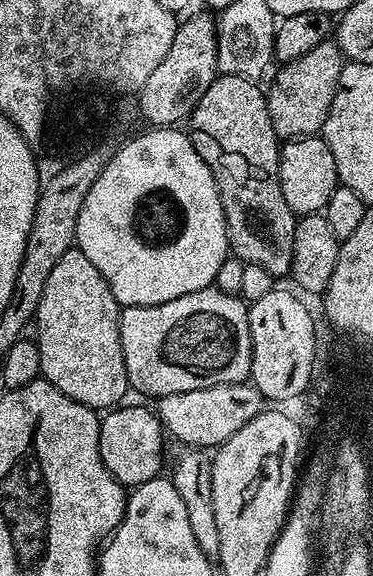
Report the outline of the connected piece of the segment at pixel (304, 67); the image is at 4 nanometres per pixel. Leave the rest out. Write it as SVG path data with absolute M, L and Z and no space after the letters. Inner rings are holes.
M328 39L310 48L303 57L282 64L267 89L268 113L278 138L288 141L318 134L325 124L327 113L334 104L337 81L345 64L345 56L334 40Z

